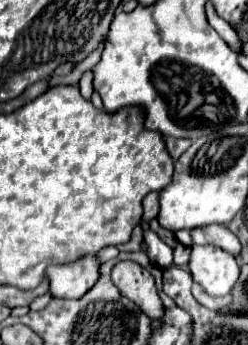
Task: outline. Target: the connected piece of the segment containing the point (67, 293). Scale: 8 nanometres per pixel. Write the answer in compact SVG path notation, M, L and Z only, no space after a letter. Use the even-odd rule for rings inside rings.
M84 255L78 261L48 267L50 293L60 299L80 299L100 277L98 255Z

